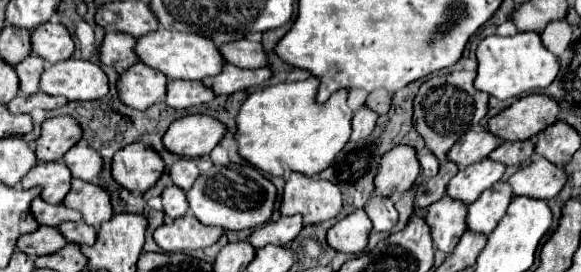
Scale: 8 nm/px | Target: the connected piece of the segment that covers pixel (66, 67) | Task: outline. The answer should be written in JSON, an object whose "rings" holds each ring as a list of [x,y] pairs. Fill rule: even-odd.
{"rings":[[[66,59],[46,67],[40,77],[40,91],[62,95],[68,101],[94,101],[106,97],[110,85],[100,65],[82,59]]]}

